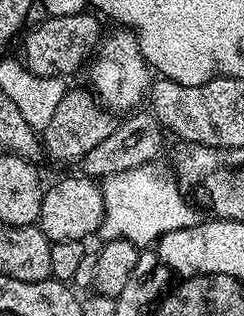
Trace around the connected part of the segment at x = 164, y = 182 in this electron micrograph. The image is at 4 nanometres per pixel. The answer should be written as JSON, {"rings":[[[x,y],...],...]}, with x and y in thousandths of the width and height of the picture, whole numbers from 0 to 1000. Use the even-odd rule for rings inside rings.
{"rings":[[[598,525],[504,538],[504,551],[426,560],[414,611],[430,642],[430,687],[406,734],[430,759],[529,759],[566,778],[623,778],[689,734],[820,709],[832,684],[811,649],[779,639],[705,554],[639,544]]]}

